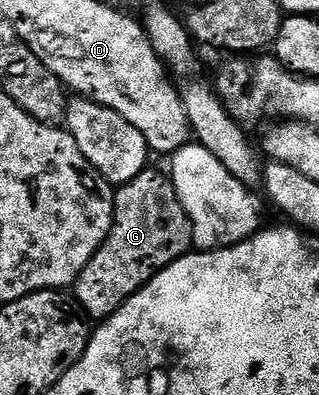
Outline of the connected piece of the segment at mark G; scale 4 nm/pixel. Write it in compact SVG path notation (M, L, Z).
M154 166L136 174L132 182L121 185L114 193L114 221L106 241L96 250L96 254L84 266L84 270L72 285L72 296L79 309L91 321L107 320L129 296L134 296L159 270L168 267L173 260L187 255L194 248L194 231L188 214L176 194L174 184L165 171L157 172Z

